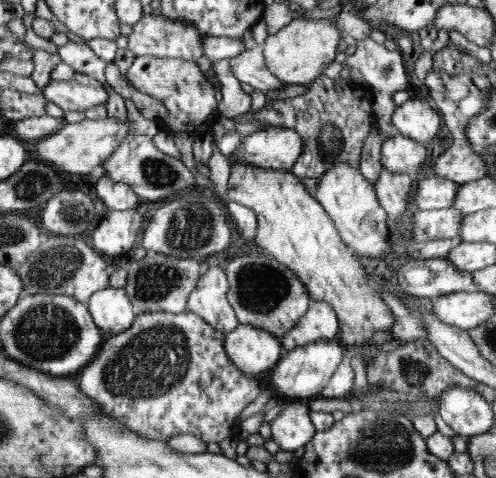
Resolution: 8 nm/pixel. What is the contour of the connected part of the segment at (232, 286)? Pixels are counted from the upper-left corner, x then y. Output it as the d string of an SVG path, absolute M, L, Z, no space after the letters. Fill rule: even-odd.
M253 243L248 256L238 256L224 265L226 276L228 276L228 302L240 324L258 326L262 330L269 331L272 335L281 338L294 325L298 324L300 317L311 305L311 299L306 292L306 286L281 262L278 262L272 254L262 256L259 247Z

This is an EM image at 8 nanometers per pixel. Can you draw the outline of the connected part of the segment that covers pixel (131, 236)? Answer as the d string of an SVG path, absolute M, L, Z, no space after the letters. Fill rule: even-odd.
M109 210L94 230L92 244L100 254L108 254L109 257L127 253L140 234L142 220L138 210Z

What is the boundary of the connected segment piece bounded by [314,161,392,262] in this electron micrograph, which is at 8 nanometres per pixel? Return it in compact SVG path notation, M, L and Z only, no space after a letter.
M344 161L325 169L325 172L319 178L314 198L332 219L342 242L353 252L372 256L372 262L386 256L391 248L388 240L392 230L387 222L386 211L378 202L375 186L360 173L359 169Z

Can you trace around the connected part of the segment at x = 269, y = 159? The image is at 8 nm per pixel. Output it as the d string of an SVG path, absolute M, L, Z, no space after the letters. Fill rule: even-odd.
M266 127L241 140L240 144L229 156L229 160L236 158L242 164L258 166L258 168L264 168L266 170L270 168L272 170L291 170L296 160L298 160L298 157L300 157L302 149L304 149L304 140L294 130Z

